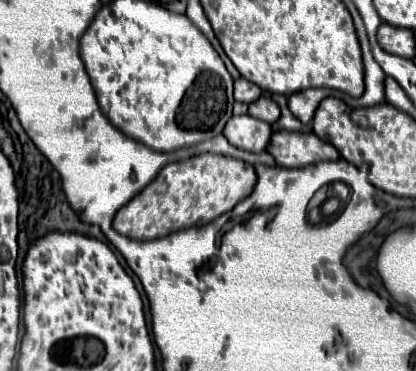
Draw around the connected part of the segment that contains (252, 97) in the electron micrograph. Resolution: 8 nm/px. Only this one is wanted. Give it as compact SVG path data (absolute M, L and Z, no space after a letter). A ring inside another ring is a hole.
M237 79L235 81L235 99L241 103L253 103L261 97L261 89L253 83L249 83L247 79Z

